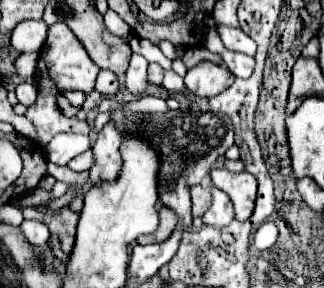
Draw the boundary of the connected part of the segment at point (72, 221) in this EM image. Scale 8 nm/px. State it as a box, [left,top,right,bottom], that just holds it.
[32,208,80,254]

